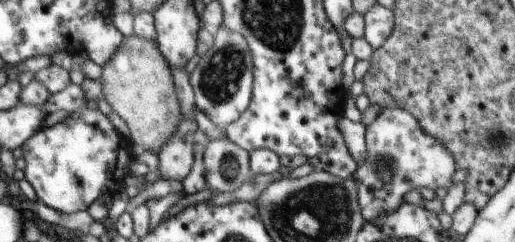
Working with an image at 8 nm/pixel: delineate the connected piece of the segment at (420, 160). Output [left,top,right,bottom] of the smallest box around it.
[353,107,458,222]

